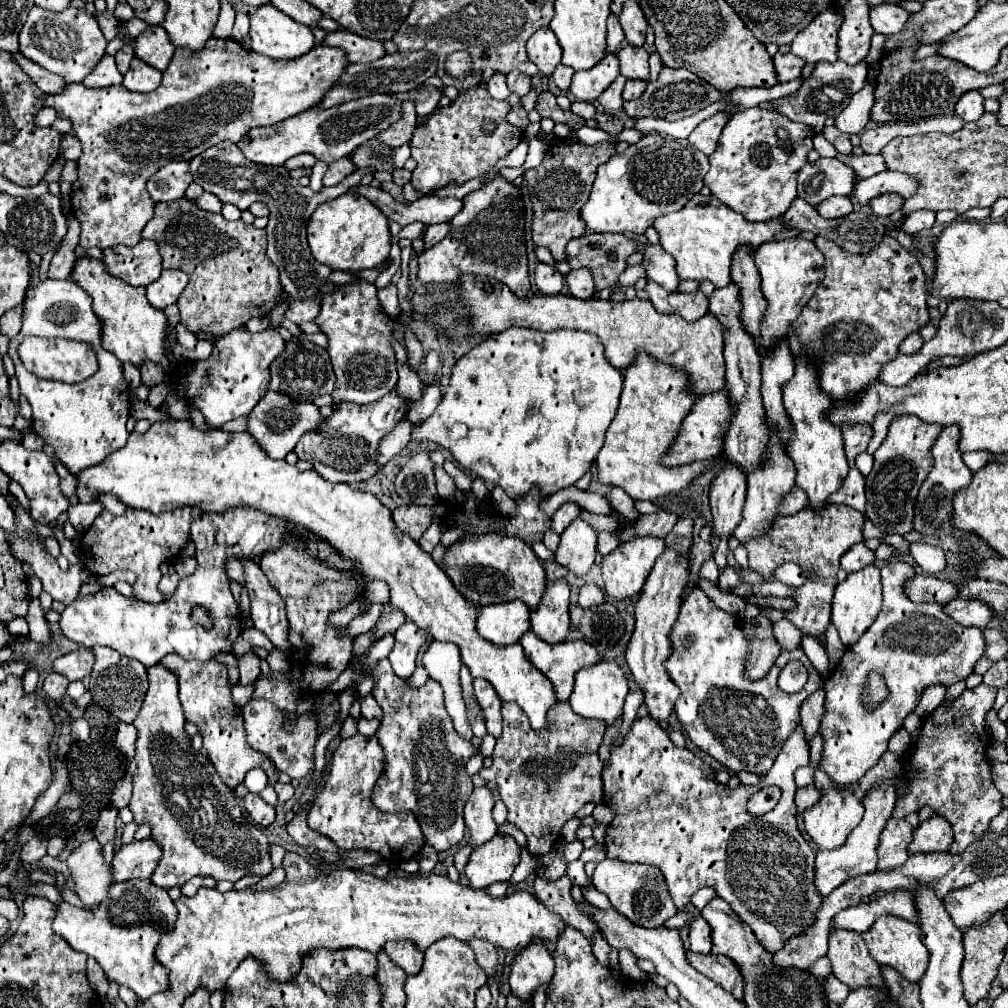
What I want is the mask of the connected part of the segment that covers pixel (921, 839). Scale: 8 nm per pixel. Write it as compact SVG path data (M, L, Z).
M931 816L921 822L921 826L913 832L913 842L909 846L909 854L927 854L927 852L947 852L953 844L951 824L941 816Z

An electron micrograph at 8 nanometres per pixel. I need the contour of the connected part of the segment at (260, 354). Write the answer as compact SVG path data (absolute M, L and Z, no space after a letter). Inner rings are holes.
M235 328L213 342L213 352L207 360L187 364L183 374L175 372L175 384L185 386L183 398L193 404L213 428L239 416L247 416L269 390L269 364L285 348L285 340L273 328L253 334L247 328Z

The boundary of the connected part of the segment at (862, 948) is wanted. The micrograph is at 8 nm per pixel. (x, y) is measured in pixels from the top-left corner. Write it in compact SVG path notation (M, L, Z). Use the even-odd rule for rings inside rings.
M833 930L829 936L827 952L833 974L845 982L851 990L857 986L879 986L885 988L881 968L871 958L865 940L855 930ZM875 966L875 970L873 970Z

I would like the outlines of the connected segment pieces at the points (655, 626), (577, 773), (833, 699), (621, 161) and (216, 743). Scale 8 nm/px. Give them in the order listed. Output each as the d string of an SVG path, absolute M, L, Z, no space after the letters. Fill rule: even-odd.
M667 548L655 562L641 598L635 604L635 632L629 640L627 646L627 664L629 670L635 678L635 682L639 684L639 688L645 694L643 704L649 710L649 716L653 720L669 720L675 700L679 698L679 686L675 686L675 682L671 682L671 678L667 676L665 670L665 660L671 656L671 628L677 622L679 616L679 608L681 608L681 592L687 584L687 576L689 576L689 562L683 558L677 558L677 554L673 554L671 548Z
M515 702L503 704L505 710L505 728L503 734L497 738L493 750L493 764L489 768L481 768L481 778L491 780L497 784L501 800L505 802L509 816L507 822L519 828L527 836L527 848L533 856L545 856L553 850L557 842L561 842L561 828L563 824L575 816L575 812L587 802L601 802L603 800L603 784L601 784L601 770L603 762L599 758L599 746L605 734L605 724L599 720L587 720L567 708L551 710L551 726L547 730L533 730L529 726L527 714L515 706Z
M891 560L881 568L883 608L879 616L859 638L859 642L847 648L835 672L823 682L827 708L819 732L825 738L825 750L819 764L837 784L853 784L877 764L877 760L887 750L889 738L901 728L905 716L913 712L921 692L929 684L941 682L951 686L959 680L965 680L973 672L975 662L985 652L981 628L957 624L945 612L945 604L919 604L909 600L905 594L905 582L915 574L915 566L903 560ZM871 672L879 672L889 688L889 696L875 708L867 708L861 702Z
M647 134L637 144L631 144L623 154L613 154L599 166L589 200L579 212L581 220L591 232L645 234L657 218L681 210L691 196L703 188L703 176L707 170L707 156L695 150L689 140Z
M177 656L163 658L159 664L169 668L177 676L179 698L183 704L185 720L199 728L199 734L203 736L203 748L207 750L207 756L213 762L219 776L223 778L223 782L233 790L239 782L243 782L245 774L251 768L259 766L267 772L269 784L273 784L277 780L277 774L275 774L271 760L247 744L241 710L233 702L229 702L231 700L231 696L229 696L231 686L227 682L227 668L219 662L195 662L195 666L191 666L191 664L185 664Z

